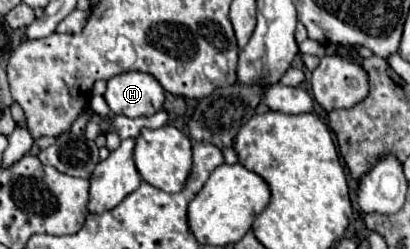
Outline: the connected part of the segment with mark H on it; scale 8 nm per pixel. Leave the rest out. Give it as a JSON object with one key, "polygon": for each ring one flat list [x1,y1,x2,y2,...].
{"polygon":[[124,72,108,80,104,100,112,114,142,118,162,110,164,90,160,82,146,72]]}

